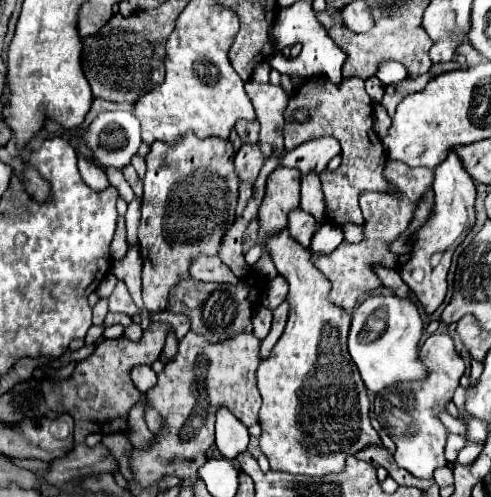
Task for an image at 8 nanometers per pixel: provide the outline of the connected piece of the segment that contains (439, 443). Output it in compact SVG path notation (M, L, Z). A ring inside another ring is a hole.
M439 333L431 335L423 343L419 357L429 369L427 379L423 383L405 383L387 389L385 393L379 393L375 397L375 415L395 441L397 447L393 455L395 463L407 469L417 479L431 479L437 467L447 465L443 457L447 429L441 425L437 415L445 407L445 403L451 401L453 391L459 385L459 377L465 373L465 363L457 355L453 339L449 335L439 335Z

